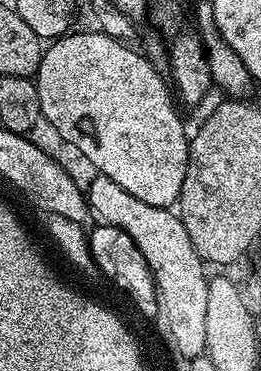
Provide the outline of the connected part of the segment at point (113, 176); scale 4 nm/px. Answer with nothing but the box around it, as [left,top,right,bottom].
[34,31,190,209]

